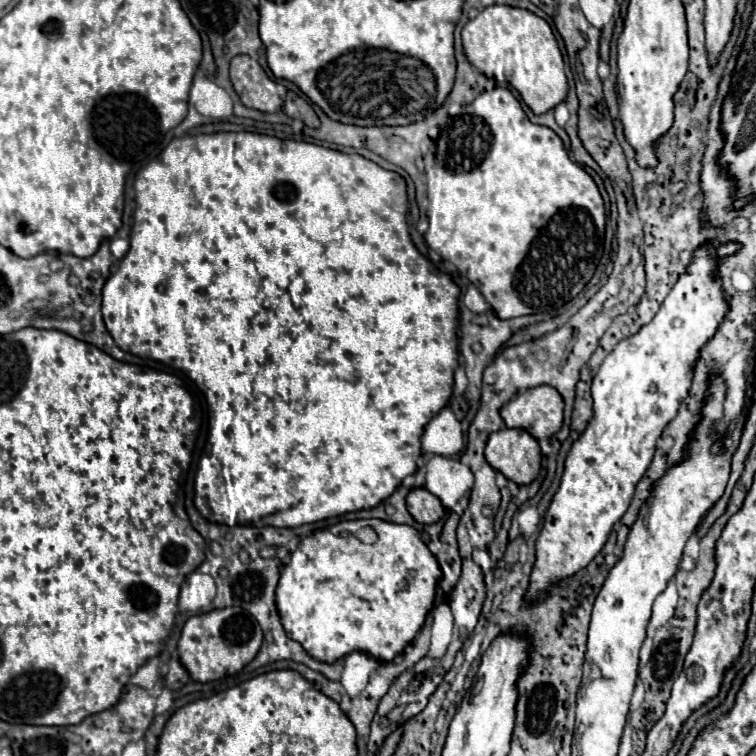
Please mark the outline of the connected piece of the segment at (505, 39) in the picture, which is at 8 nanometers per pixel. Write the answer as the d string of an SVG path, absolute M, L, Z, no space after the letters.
M496 4L488 6L462 28L462 42L468 60L498 84L503 84L506 78L534 114L544 114L566 100L568 80L556 36L550 24L530 10Z

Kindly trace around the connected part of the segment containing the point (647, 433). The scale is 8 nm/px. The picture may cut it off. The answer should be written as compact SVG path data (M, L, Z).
M706 242L704 246L696 248L692 262L680 274L678 282L662 302L652 322L642 326L634 336L618 342L618 346L604 358L598 374L592 380L594 418L568 452L560 488L552 498L552 504L544 516L542 532L536 540L536 564L530 576L530 588L526 592L528 602L540 598L552 580L560 580L560 576L570 576L572 572L588 566L590 560L606 544L612 526L628 510L636 484L652 462L658 438L662 436L668 422L674 420L678 406L688 396L700 350L716 334L728 312L728 294L724 292L722 278L718 276L718 258L734 256L740 252L740 248L742 246L738 242Z

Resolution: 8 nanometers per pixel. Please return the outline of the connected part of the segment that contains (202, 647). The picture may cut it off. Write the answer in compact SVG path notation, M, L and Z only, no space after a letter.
M222 608L206 614L198 614L186 620L182 636L178 640L180 662L196 682L214 682L224 676L240 672L246 664L256 658L262 644L262 632L256 620L244 612L244 608Z

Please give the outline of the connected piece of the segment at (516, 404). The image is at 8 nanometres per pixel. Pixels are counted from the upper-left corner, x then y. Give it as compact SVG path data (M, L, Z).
M536 386L514 396L502 410L508 428L522 428L536 440L556 434L564 420L564 400L552 386Z

